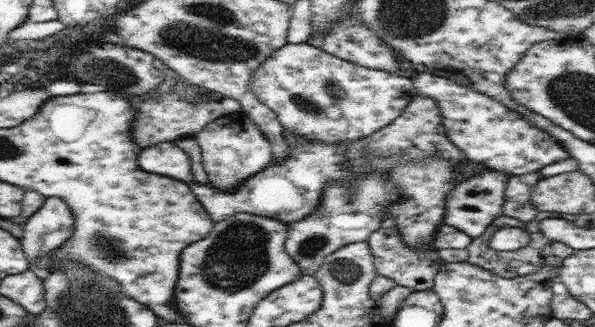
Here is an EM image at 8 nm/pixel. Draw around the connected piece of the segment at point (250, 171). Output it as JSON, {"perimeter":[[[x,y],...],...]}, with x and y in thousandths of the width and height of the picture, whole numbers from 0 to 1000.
{"perimeter":[[[400,339],[375,352],[326,410],[338,450],[341,514],[360,572],[390,584],[415,541],[447,517],[459,495],[454,434],[413,346]]]}

